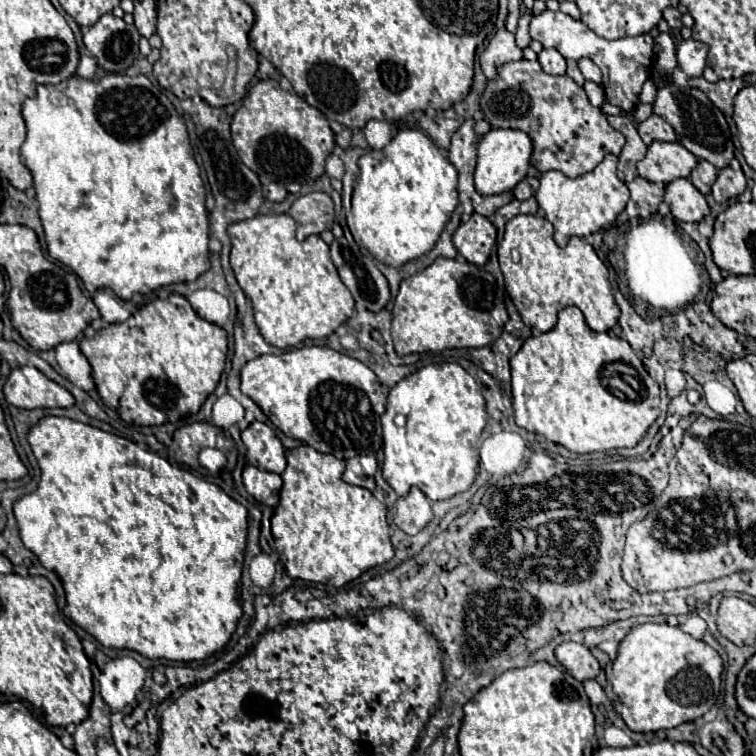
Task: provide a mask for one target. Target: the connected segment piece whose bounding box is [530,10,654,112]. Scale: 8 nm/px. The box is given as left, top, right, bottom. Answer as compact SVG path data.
M546 10L540 16L532 16L530 36L542 42L544 48L556 48L564 58L570 58L570 60L590 58L602 70L602 88L606 94L606 102L622 108L624 112L630 112L636 108L642 84L652 72L654 40L650 34L642 34L634 38L620 38L620 40L606 40L606 38L596 36L580 20L574 20L562 12Z

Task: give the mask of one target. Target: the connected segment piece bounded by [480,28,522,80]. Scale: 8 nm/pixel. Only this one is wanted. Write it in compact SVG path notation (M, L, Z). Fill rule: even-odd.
M500 28L486 44L486 48L480 54L480 66L488 80L496 76L498 64L522 60L522 50L514 42L514 34L506 28Z

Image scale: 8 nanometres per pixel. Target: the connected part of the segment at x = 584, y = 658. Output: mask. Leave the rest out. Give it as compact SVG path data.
M562 642L562 644L558 644L554 654L556 654L556 660L564 666L564 670L580 682L584 682L588 678L596 678L600 672L598 660L582 644Z

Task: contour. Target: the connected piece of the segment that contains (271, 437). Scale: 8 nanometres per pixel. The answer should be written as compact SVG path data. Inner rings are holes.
M252 422L242 432L242 442L246 446L246 458L252 466L264 468L268 472L282 474L286 468L284 446L272 432L272 428L264 422Z

